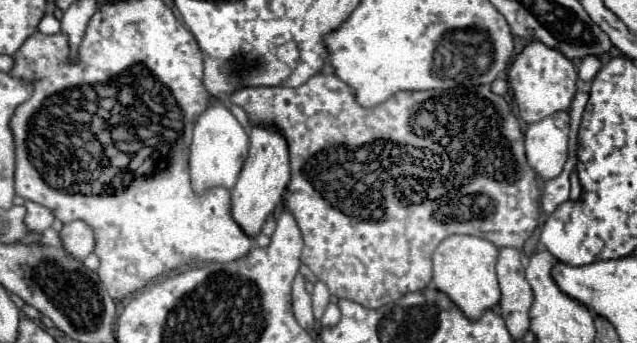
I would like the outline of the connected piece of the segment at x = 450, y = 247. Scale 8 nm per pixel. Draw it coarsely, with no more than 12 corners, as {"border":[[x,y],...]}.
{"border":[[450,235],[434,285],[468,319],[498,305],[498,247]]}

